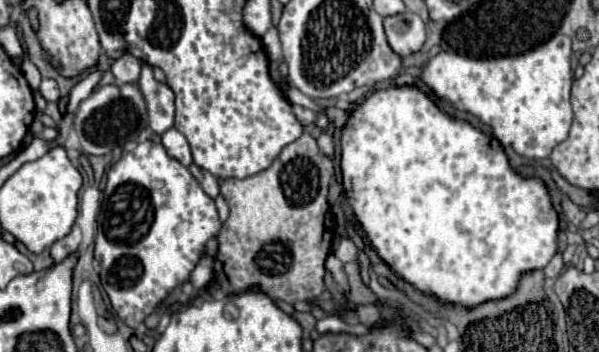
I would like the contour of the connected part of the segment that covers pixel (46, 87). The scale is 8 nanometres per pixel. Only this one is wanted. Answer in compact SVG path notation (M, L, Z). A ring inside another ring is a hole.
M43 78L41 80L41 86L39 86L39 92L43 94L43 98L47 102L57 102L59 100L59 88L57 88L57 82L51 80L51 78Z

